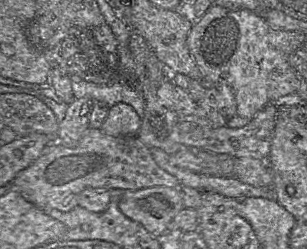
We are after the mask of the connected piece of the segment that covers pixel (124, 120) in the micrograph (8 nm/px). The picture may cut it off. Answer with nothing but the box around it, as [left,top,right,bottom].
[100,103,141,137]

